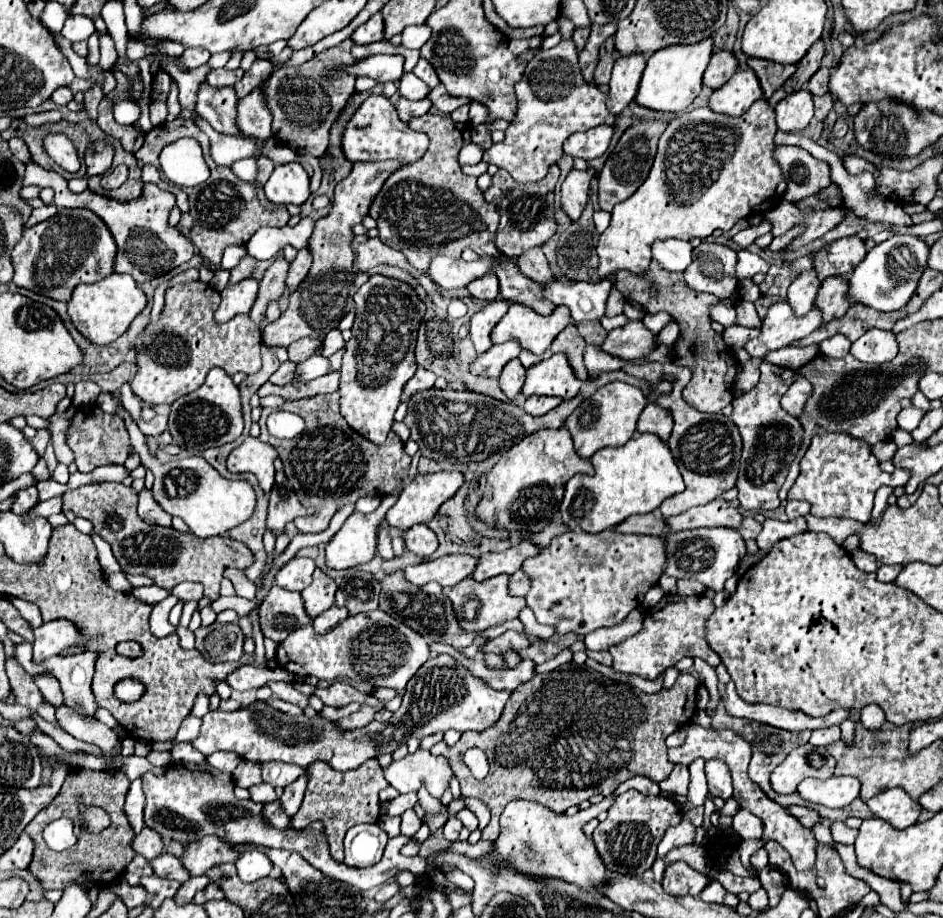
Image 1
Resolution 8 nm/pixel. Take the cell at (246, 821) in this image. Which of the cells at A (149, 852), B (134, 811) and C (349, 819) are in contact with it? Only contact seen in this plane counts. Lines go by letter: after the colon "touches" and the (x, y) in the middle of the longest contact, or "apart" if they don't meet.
A: touches (156, 831)
B: touches (144, 801)
C: touches (326, 837)

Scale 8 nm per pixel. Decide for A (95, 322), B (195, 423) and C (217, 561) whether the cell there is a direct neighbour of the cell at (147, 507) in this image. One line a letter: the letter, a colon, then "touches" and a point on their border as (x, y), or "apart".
A: apart
B: apart
C: touches (146, 520)

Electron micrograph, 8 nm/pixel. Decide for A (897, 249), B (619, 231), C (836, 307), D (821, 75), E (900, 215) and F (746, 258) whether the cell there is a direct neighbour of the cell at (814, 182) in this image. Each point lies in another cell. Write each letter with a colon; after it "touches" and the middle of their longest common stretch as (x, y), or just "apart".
A: apart
B: touches (781, 172)
C: apart
D: apart
E: touches (811, 155)
F: apart

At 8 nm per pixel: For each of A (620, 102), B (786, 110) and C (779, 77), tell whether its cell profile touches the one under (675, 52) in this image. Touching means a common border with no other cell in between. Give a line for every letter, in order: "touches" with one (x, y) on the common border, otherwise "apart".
A: touches (641, 77)
B: apart
C: apart

